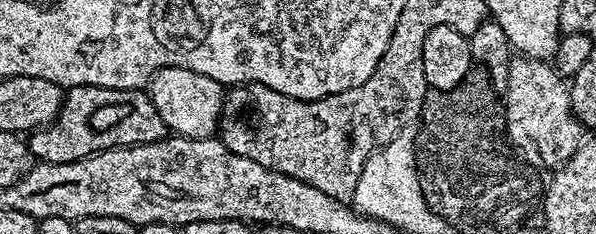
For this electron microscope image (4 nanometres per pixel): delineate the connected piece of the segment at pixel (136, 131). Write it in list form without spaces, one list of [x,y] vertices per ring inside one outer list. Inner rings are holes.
[[[71,86],[65,91],[57,118],[33,131],[29,135],[28,145],[31,155],[38,162],[64,164],[87,158],[90,154],[98,154],[101,150],[159,142],[167,134],[164,120],[160,120],[160,112],[156,112],[149,93],[142,90],[113,90],[103,86]]]

